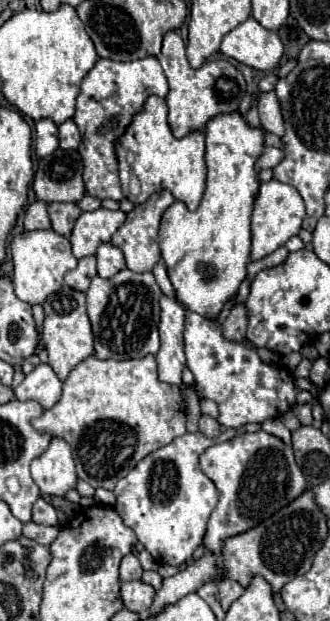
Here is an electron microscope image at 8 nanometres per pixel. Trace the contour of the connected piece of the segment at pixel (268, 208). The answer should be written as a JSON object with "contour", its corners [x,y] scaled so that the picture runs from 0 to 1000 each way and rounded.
{"contour":[[[836,288],[794,295],[788,311],[770,327],[770,343],[764,343],[764,420],[782,420],[842,398],[855,398],[885,378],[903,378],[915,356],[927,349],[927,333],[909,317],[909,311],[867,295],[848,295]]]}

